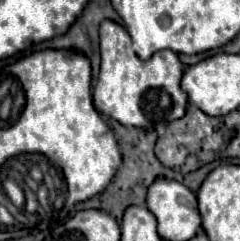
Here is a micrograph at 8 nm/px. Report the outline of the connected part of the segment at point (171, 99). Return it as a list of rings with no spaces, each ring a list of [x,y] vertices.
[[[102,21],[99,29],[102,65],[93,83],[92,101],[96,111],[118,121],[124,127],[158,129],[170,121],[182,119],[188,105],[188,95],[180,89],[184,65],[174,51],[156,53],[150,61],[140,61],[134,53],[132,39],[124,27],[114,21]]]

